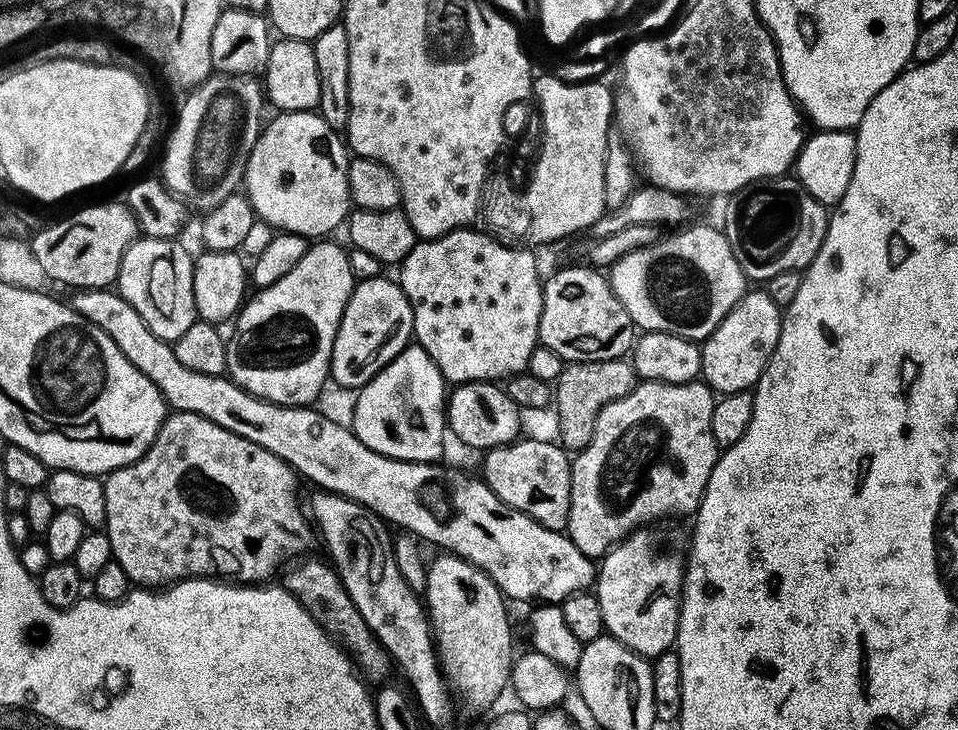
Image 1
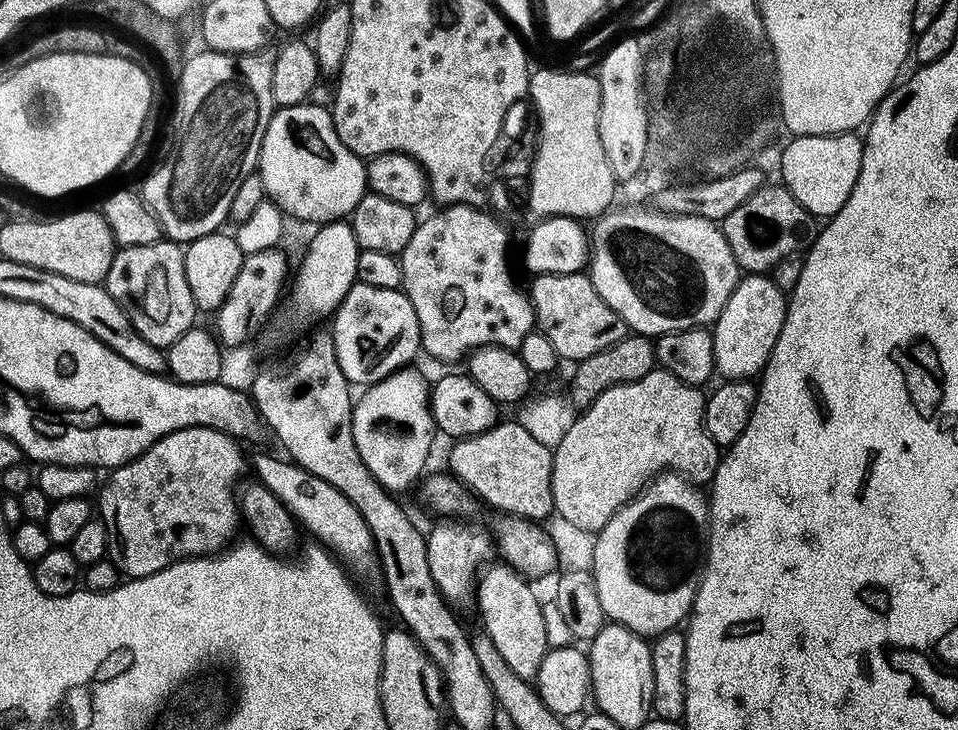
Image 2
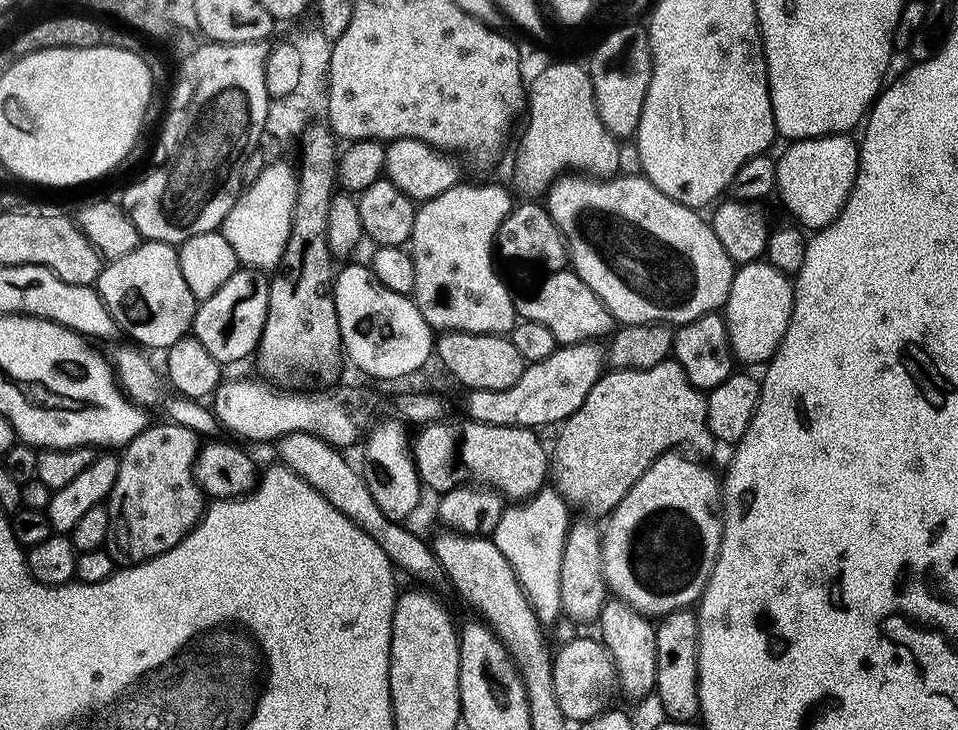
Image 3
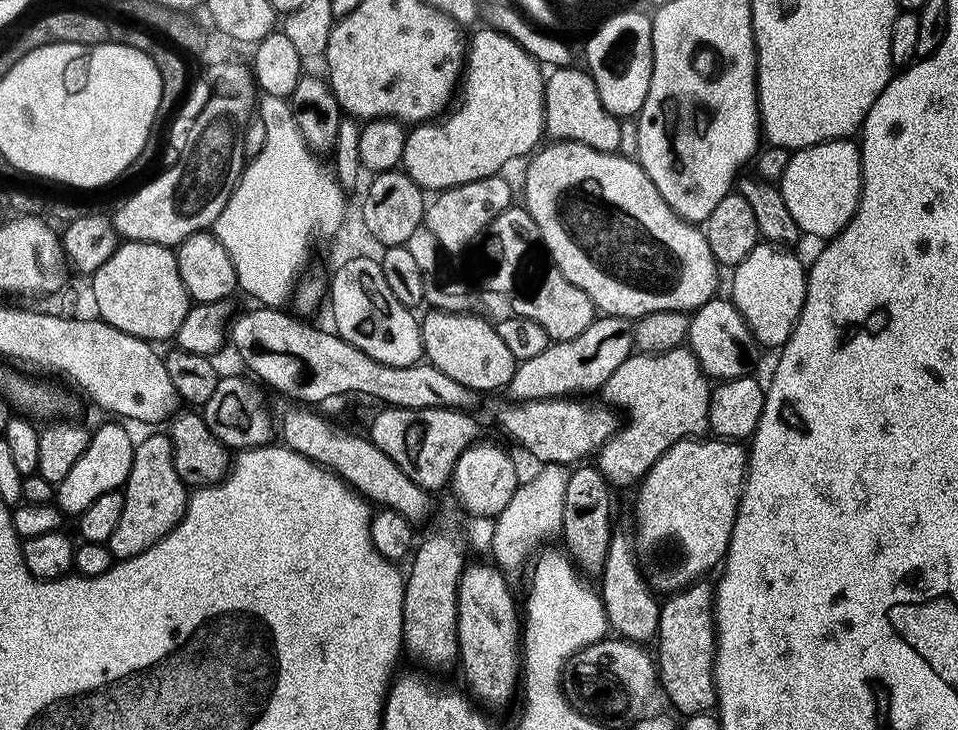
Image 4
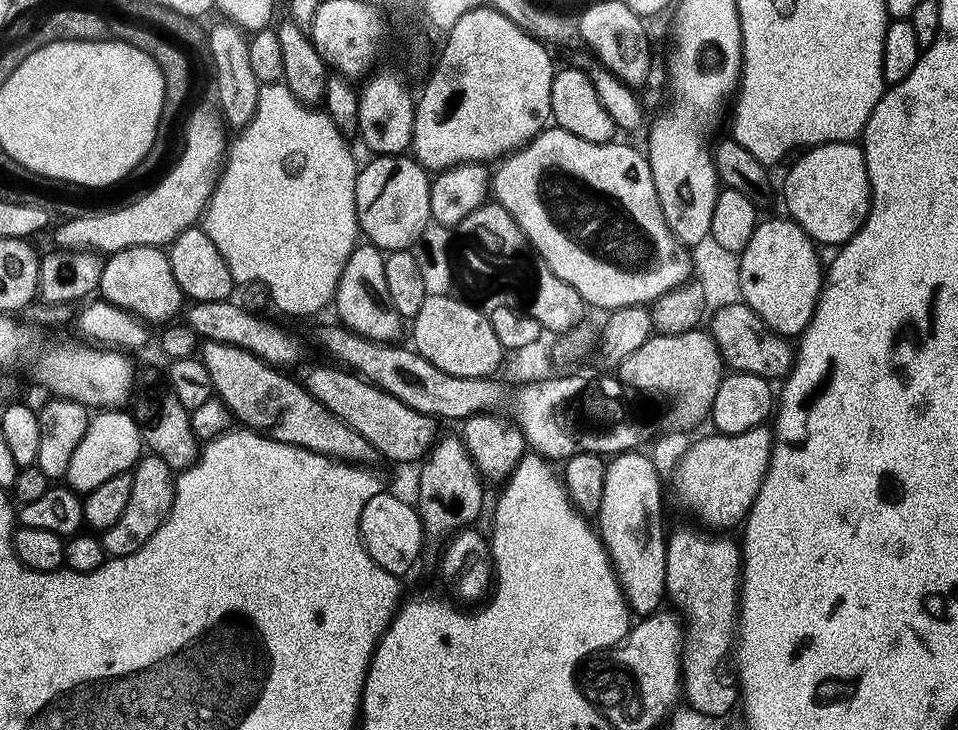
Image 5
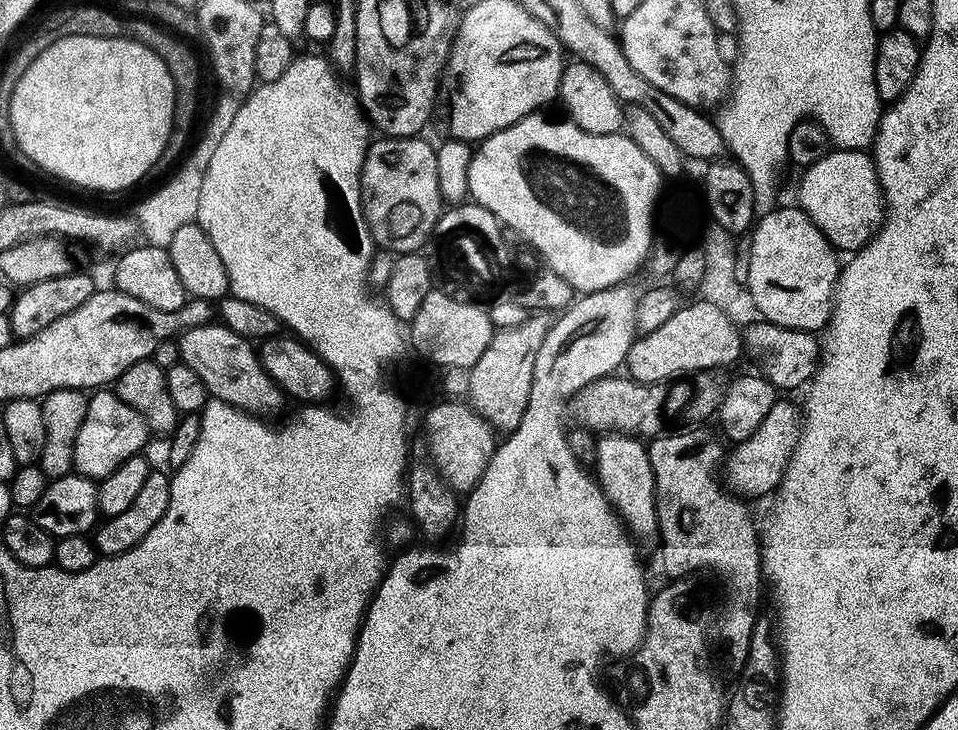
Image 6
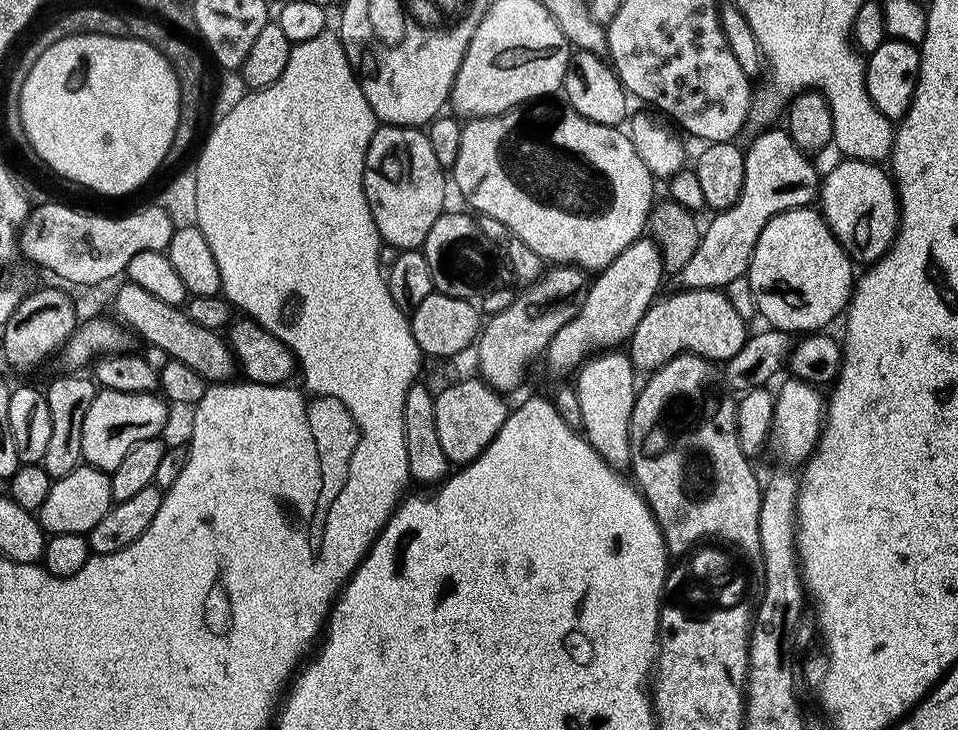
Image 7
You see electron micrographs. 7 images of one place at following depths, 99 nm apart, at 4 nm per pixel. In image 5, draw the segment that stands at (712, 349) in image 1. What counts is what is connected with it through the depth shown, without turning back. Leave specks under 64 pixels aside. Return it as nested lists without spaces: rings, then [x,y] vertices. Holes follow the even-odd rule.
[[[791,218],[784,220],[761,219],[756,225],[754,234],[750,234],[750,242],[746,242],[743,252],[739,253],[741,268],[741,294],[743,303],[748,305],[768,328],[773,328],[779,336],[799,337],[804,327],[812,320],[816,303],[820,297],[820,289],[824,287],[825,269],[820,268],[820,256],[817,245]]]

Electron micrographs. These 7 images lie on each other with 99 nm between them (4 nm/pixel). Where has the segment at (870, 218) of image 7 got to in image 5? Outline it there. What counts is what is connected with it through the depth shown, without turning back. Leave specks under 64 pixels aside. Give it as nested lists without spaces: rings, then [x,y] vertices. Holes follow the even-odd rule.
[[[843,140],[833,144],[817,144],[801,151],[792,164],[792,169],[784,176],[784,204],[788,207],[787,215],[796,221],[802,230],[817,245],[845,244],[866,222],[872,205],[872,191],[866,170],[866,158],[859,143]]]

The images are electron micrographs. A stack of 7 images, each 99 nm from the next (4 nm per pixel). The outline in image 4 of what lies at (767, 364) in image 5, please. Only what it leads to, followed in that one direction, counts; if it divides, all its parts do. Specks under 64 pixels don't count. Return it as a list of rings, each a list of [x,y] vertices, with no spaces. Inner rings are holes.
[[[715,296],[691,313],[686,341],[689,351],[695,355],[704,375],[716,382],[749,375],[760,352],[762,353],[762,345],[754,338],[750,326],[744,321],[735,304],[731,299],[720,299]]]

